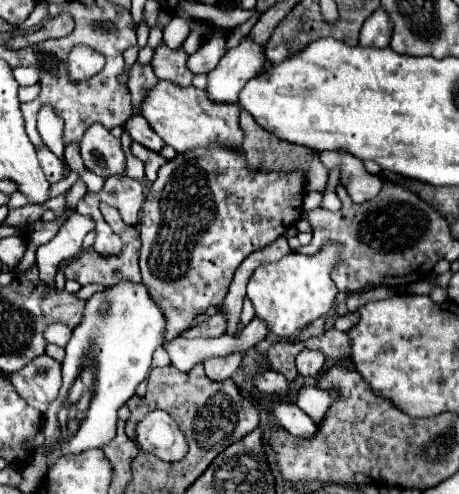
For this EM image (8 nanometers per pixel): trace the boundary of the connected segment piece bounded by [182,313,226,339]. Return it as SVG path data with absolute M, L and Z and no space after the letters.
M216 313L208 319L204 319L202 323L198 323L196 327L188 329L186 333L182 333L182 337L194 339L194 337L218 337L226 333L226 317L224 313Z

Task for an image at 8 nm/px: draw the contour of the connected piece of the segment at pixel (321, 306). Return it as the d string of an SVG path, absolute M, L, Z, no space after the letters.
M328 243L318 255L296 255L288 253L284 259L276 263L262 265L254 271L248 283L248 299L254 303L256 315L268 323L274 335L292 337L314 319L332 311L336 303L338 289L330 279L332 267L338 263L340 247Z

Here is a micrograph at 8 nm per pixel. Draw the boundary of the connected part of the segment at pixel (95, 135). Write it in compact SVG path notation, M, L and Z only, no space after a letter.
M92 125L84 133L82 141L82 159L84 165L100 175L100 177L110 177L110 175L122 175L126 167L126 157L120 147L120 139L112 137L108 129L102 125Z

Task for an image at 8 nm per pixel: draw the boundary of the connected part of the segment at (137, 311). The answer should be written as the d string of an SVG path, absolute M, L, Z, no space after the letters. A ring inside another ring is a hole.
M132 281L118 283L102 293L92 295L86 301L84 321L74 329L70 343L66 345L66 357L62 361L62 389L58 397L52 401L48 411L42 415L44 447L46 447L46 465L50 467L56 457L82 453L88 449L100 449L112 441L116 435L118 409L136 393L136 387L146 379L150 371L150 361L154 349L162 345L164 335L164 315L160 307L150 299L144 285L136 285ZM88 365L96 367L96 385L94 395L90 399L90 407L86 417L82 419L76 433L72 433L66 423L62 425L58 419L58 411L64 405L70 387L74 385L80 371Z

